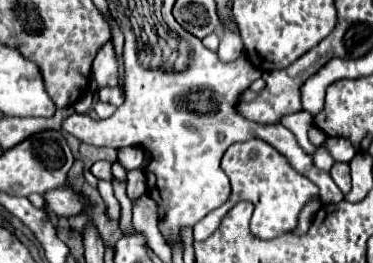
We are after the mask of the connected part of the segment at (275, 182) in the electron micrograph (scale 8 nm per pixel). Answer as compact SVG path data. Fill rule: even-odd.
M264 141L234 143L228 147L228 151L224 153L222 159L224 159L224 171L228 171L228 179L232 183L232 193L230 193L230 199L222 207L208 213L204 219L200 219L194 225L196 241L208 239L220 227L224 215L240 201L250 201L254 205L250 229L252 229L252 235L256 235L258 239L264 239L264 241L274 239L282 233L294 231L298 227L300 211L312 199L320 201L318 187L314 183L310 183L310 179L300 175L296 169L292 169L288 159L282 157L274 147L270 147Z

